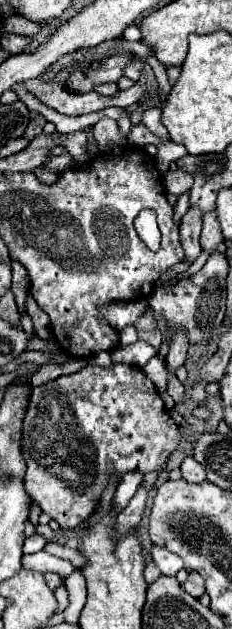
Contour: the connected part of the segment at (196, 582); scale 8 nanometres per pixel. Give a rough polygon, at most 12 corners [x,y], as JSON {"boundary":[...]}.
{"boundary":[[188,574],[182,588],[200,598],[204,594],[204,580],[198,574]]}

